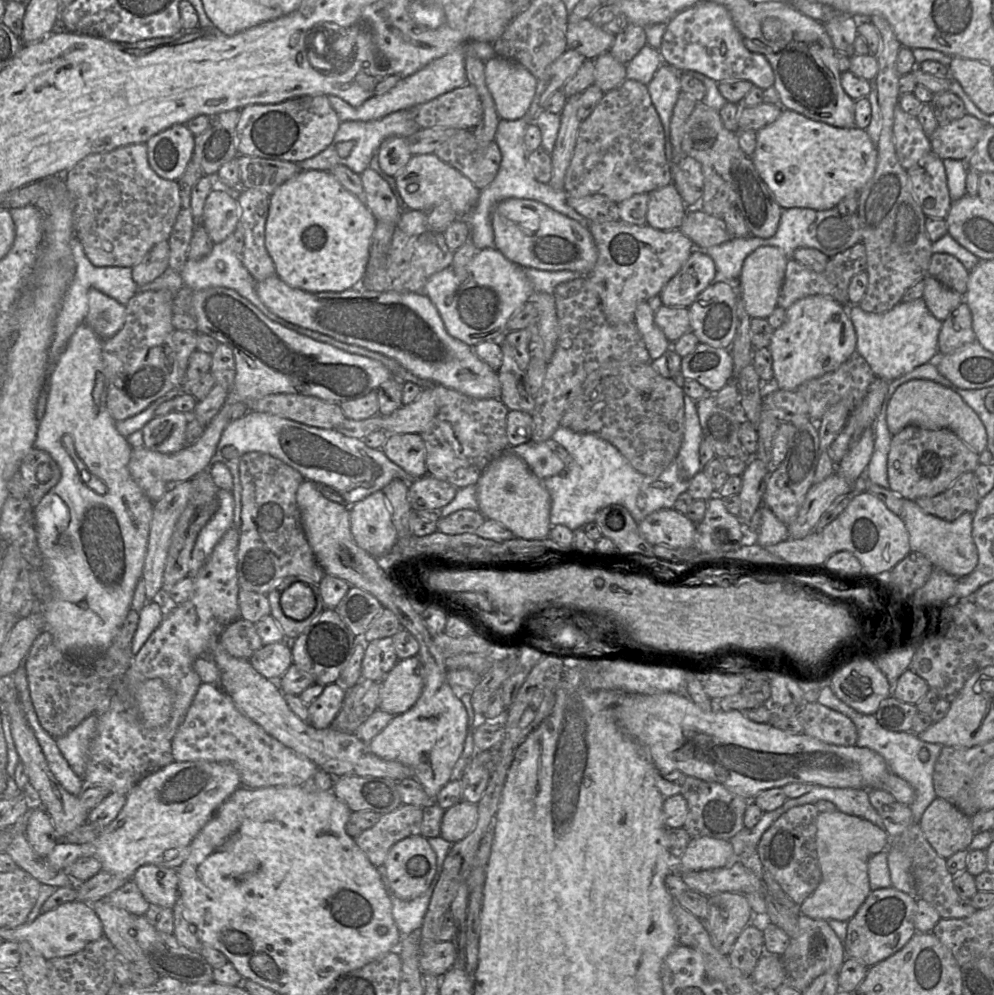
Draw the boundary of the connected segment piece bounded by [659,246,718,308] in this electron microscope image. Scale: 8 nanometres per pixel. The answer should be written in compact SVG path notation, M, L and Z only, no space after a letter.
M695 248L684 265L663 287L659 296L662 305L667 307L689 308L696 297L718 278L716 265L712 258L702 252L705 248Z

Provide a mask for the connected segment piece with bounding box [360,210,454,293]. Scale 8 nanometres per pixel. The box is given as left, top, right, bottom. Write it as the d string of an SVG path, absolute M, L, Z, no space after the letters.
M402 211L395 225L386 265L378 272L365 271L360 283L363 289L376 292L423 292L427 280L433 274L451 265L454 251L447 246L444 233L431 229L427 216L426 211Z

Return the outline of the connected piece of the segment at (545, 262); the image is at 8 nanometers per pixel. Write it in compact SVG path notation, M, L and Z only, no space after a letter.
M508 198L501 201L493 211L492 226L495 248L508 260L520 266L546 271L570 270L587 275L597 261L597 248L589 229L536 200Z

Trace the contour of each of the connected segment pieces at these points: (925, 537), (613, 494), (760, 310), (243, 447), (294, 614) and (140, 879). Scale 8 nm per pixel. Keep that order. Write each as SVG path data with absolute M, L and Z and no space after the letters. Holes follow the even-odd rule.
M904 499L900 516L909 534L910 550L923 554L934 566L954 577L963 577L971 573L978 564L978 552L972 538L973 513L963 513L954 521L946 521L925 513L913 500Z
M684 393L685 427L682 445L674 461L658 476L639 473L616 447L604 439L558 427L551 439L568 451L572 461L565 465L562 473L541 479L551 496L551 525L564 525L572 531L583 528L594 521L600 509L611 504L623 505L637 524L652 512L673 508L678 496L687 491L690 480L701 471L699 447L703 435L696 402ZM678 469L688 473L688 480L678 477Z
M775 246L758 247L745 258L739 278L739 294L746 312L752 319L767 319L777 307L787 261L782 251Z
M248 411L244 416L230 420L223 430L214 454L214 461L225 464L233 477L234 517L233 526L240 529L242 524L242 486L240 481L239 464L241 458L249 452L268 453L297 470L304 479L314 483L325 484L336 490L344 499L347 506L351 506L368 495L382 491L392 480L400 479L411 483L416 479L402 468L390 461L381 449L366 446L361 439L347 437L335 429L324 429L308 426L281 416Z
M295 582L281 596L283 613L294 621L307 619L316 607L313 591L301 582Z
M146 864L136 870L132 879L149 904L173 909L178 898L177 868Z

